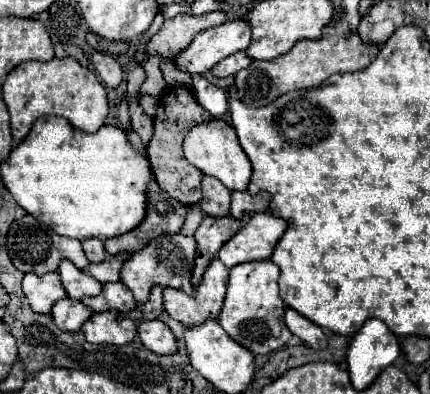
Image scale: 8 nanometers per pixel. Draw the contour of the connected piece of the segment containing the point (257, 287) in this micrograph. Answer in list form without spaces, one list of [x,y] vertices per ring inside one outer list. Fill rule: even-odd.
[[[272,260],[264,262],[244,262],[230,268],[230,282],[222,312],[218,316],[220,326],[238,344],[248,348],[252,354],[270,354],[286,346],[292,338],[284,324],[284,302],[278,296],[278,276],[280,270]],[[286,330],[286,338],[280,338]]]

